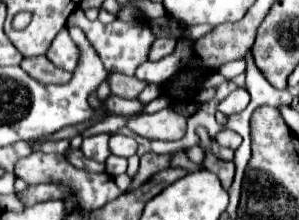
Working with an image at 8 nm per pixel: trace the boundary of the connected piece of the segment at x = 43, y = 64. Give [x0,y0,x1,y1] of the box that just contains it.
[20,56,72,84]

